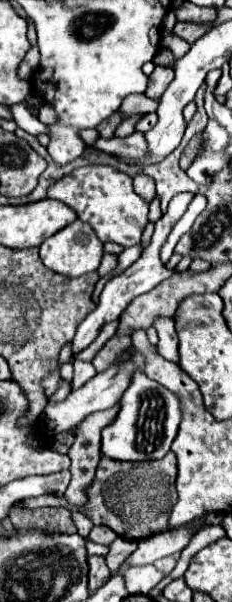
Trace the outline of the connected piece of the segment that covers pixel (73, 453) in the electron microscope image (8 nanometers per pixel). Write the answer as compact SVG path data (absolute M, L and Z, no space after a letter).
M117 403L115 407L111 407L111 409L97 411L97 413L89 415L89 417L75 429L75 441L73 441L73 445L71 445L69 453L67 453L69 459L71 459L71 467L69 467L69 471L71 471L71 481L69 481L69 487L67 487L67 491L65 491L63 495L65 495L67 503L73 507L73 509L71 509L71 515L73 515L73 521L75 521L75 525L77 525L77 529L79 529L77 533L79 533L81 537L87 537L89 531L91 531L91 527L93 527L91 519L83 513L83 507L87 505L87 487L89 487L89 485L93 483L93 479L95 479L95 471L97 471L99 459L101 459L101 429L107 427L107 425L115 419L117 407L119 407L119 403Z

